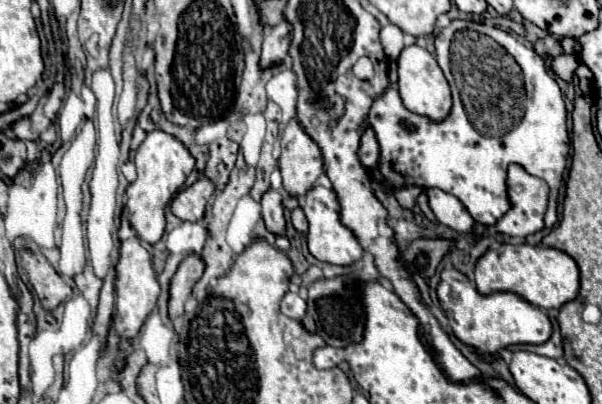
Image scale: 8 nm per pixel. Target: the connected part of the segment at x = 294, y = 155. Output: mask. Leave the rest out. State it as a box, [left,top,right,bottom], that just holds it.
[279,121,323,197]

